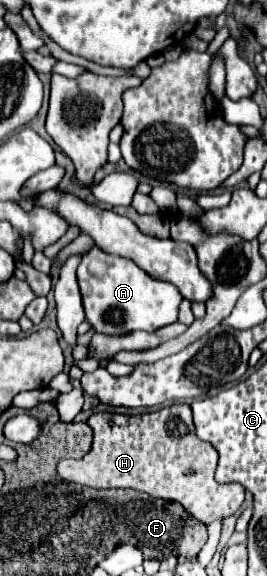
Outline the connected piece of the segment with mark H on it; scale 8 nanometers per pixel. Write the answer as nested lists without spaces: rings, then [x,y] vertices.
[[[173,403],[161,407],[157,411],[141,413],[141,415],[125,415],[125,413],[109,413],[99,411],[89,417],[89,427],[93,429],[93,447],[81,459],[63,459],[57,465],[59,477],[71,483],[95,487],[95,489],[137,489],[149,493],[151,497],[161,497],[169,501],[177,501],[185,507],[189,515],[199,519],[201,523],[211,523],[215,519],[225,519],[233,515],[241,503],[245,489],[239,483],[217,483],[215,467],[217,467],[217,451],[211,443],[199,441],[195,437],[191,407],[187,403]]]

